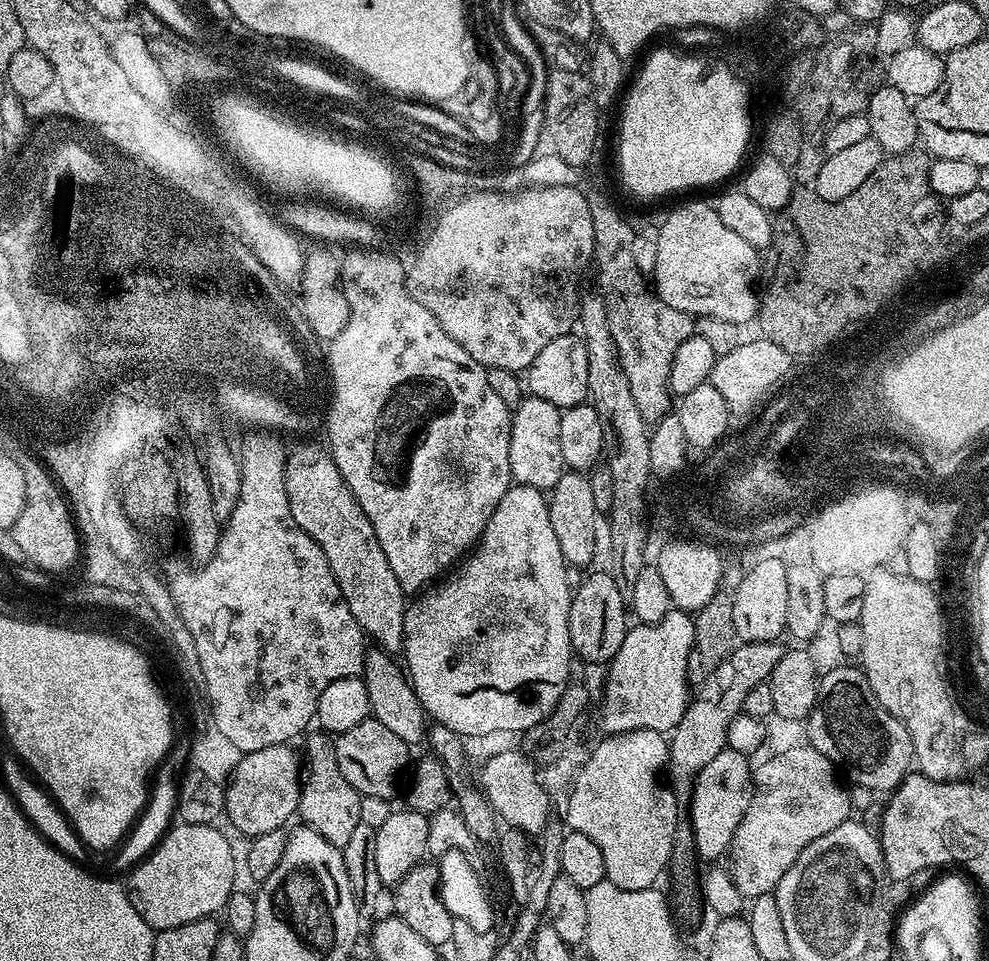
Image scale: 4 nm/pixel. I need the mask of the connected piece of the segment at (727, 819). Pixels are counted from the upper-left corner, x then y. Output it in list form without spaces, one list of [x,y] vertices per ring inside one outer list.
[[[725,747],[716,758],[711,759],[697,776],[692,800],[692,837],[696,843],[695,855],[704,860],[716,862],[720,855],[732,847],[734,830],[746,814],[752,797],[753,765],[748,765],[749,757],[734,749]]]

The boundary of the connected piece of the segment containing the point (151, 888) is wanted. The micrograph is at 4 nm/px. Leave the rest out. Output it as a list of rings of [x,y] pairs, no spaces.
[[[177,823],[166,832],[156,848],[131,869],[126,891],[134,910],[154,932],[173,929],[174,926],[207,919],[223,911],[236,888],[236,864],[238,868],[238,858],[236,860],[227,836],[215,825]]]

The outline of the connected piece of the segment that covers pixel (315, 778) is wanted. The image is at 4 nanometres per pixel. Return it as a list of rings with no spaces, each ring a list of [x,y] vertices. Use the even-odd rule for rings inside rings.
[[[316,730],[303,741],[302,747],[302,783],[300,785],[300,806],[298,816],[307,827],[313,828],[326,842],[343,850],[346,842],[360,823],[359,808],[361,795],[342,778],[342,770],[338,770],[338,758],[333,741],[323,731]],[[309,739],[309,740],[308,740]],[[328,739],[328,740],[327,740]],[[308,740],[308,741],[307,741]]]

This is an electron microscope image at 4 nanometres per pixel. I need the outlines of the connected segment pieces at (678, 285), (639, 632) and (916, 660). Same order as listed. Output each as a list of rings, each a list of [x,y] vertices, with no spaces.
[[[696,200],[693,204],[684,204],[676,208],[664,221],[659,221],[657,264],[654,271],[654,291],[674,310],[682,310],[692,317],[709,316],[727,318],[741,326],[747,325],[748,319],[757,315],[760,306],[756,275],[760,272],[761,253],[750,242],[744,241],[739,234],[734,234],[727,226],[722,226],[715,207],[711,203],[703,204]]]
[[[679,610],[668,612],[660,622],[653,624],[637,623],[629,627],[626,638],[618,650],[618,654],[610,661],[602,691],[600,704],[601,733],[629,732],[630,730],[654,730],[671,733],[679,724],[683,712],[690,701],[690,685],[688,683],[688,659],[692,653],[694,642],[693,617]]]
[[[887,566],[867,573],[862,614],[858,621],[862,630],[862,650],[858,660],[862,665],[864,677],[870,682],[870,690],[874,690],[878,702],[882,702],[884,709],[894,714],[894,718],[898,718],[902,726],[906,726],[912,743],[915,767],[926,778],[946,782],[961,779],[961,740],[965,732],[964,720],[955,713],[956,706],[951,705],[951,696],[948,696],[939,669],[940,619],[946,612],[944,608],[940,608],[936,590],[933,585],[918,582],[912,576],[894,574]]]

